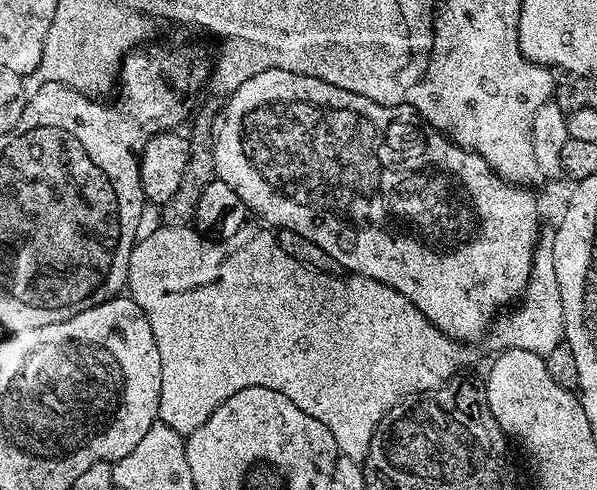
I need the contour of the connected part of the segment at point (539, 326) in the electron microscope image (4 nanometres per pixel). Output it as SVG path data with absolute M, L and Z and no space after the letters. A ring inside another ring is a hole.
M543 233L540 234L539 241L535 244L527 290L523 292L518 306L507 313L512 313L512 315L504 314L503 324L501 324L502 319L498 324L498 327L500 326L499 339L503 342L504 348L529 349L529 353L537 353L546 357L550 351L557 349L564 342L561 285L557 285L557 269L553 269L554 240L554 234Z

